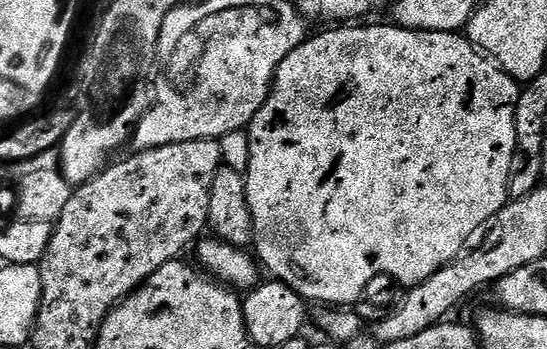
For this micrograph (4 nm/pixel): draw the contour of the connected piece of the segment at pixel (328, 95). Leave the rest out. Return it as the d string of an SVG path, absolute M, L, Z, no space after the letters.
M363 24L340 25L343 26L340 30L327 30L324 34L317 35L316 38L315 35L308 37L306 42L303 42L297 48L293 48L293 52L289 52L289 56L285 56L285 60L281 60L281 64L275 73L275 81L271 87L271 94L265 100L263 107L257 112L257 116L253 116L249 127L251 136L249 140L249 168L245 177L247 180L249 212L253 216L253 224L255 225L254 253L257 255L258 261L265 267L266 273L267 270L271 273L268 275L272 279L283 282L289 288L293 288L308 303L323 302L319 304L326 304L331 308L354 307L366 295L363 293L366 292L367 285L378 274L384 274L387 278L396 278L403 285L403 288L410 288L419 286L425 280L429 280L442 266L448 266L450 262L454 262L456 258L460 257L468 245L466 242L475 233L478 235L490 223L491 219L494 218L496 212L502 206L507 205L509 201L507 189L509 188L509 176L511 175L511 165L513 164L513 156L515 155L515 141L517 140L517 132L515 131L515 105L519 99L520 83L510 78L486 54L480 52L475 45L467 41L462 33L456 32L450 34L449 32L429 32L428 30L406 30L404 26L394 24L388 24L388 26L359 25Z

